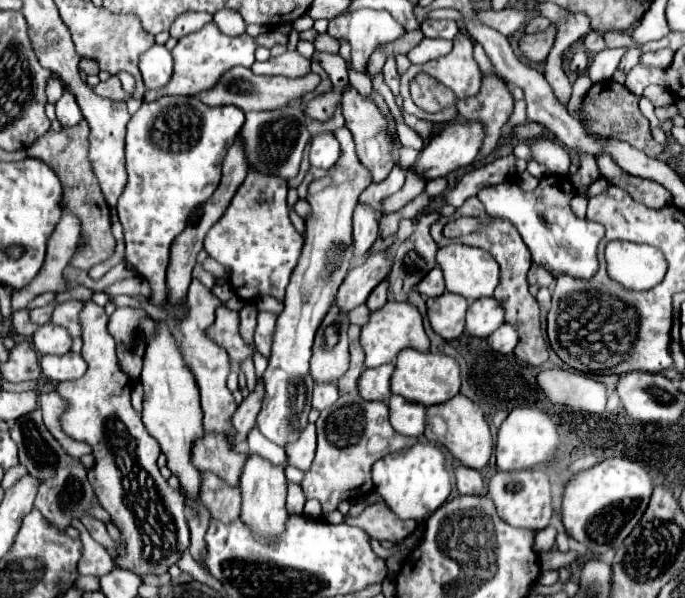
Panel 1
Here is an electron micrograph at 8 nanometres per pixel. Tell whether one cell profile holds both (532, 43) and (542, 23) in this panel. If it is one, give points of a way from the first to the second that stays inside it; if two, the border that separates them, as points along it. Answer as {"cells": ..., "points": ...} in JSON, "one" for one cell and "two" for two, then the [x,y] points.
{"cells":"two","points":[[523,33],[538,34],[542,31],[545,32],[545,30],[547,30],[547,28],[549,28],[549,26],[552,23]]}

